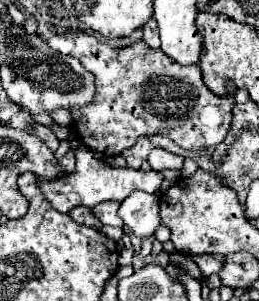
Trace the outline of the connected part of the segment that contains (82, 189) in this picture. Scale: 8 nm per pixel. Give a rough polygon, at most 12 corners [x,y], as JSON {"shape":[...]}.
{"shape":[[91,150],[75,170],[39,186],[59,212],[155,194],[161,172],[111,168]]}

